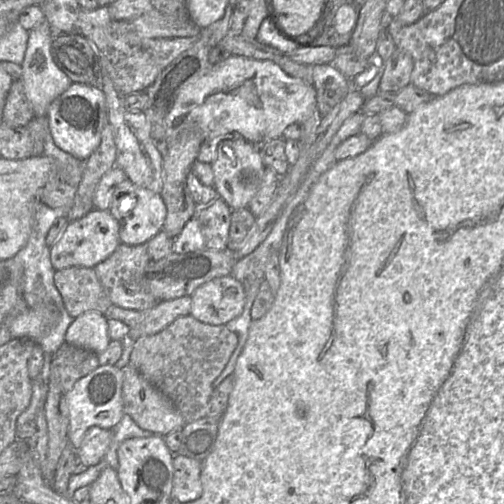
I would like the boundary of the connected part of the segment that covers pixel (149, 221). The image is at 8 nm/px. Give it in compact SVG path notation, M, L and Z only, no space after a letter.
M129 179L117 186L107 210L117 222L120 243L127 245L148 242L161 231L167 216L167 208L160 194L138 186Z

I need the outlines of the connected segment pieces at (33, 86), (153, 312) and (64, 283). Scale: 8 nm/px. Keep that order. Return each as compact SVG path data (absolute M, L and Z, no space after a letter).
M47 20L37 24L28 33L27 46L23 62L20 64L21 80L25 96L30 103L35 118L47 116L48 108L53 100L63 93L70 85L71 80L58 68L51 54L53 32Z
M185 295L172 300L161 300L150 309L141 311L141 321L130 327L126 338L136 342L139 338L163 330L180 316L189 315L192 298Z
M70 266L56 270L54 284L73 319L87 311L104 313L112 305L93 268Z

